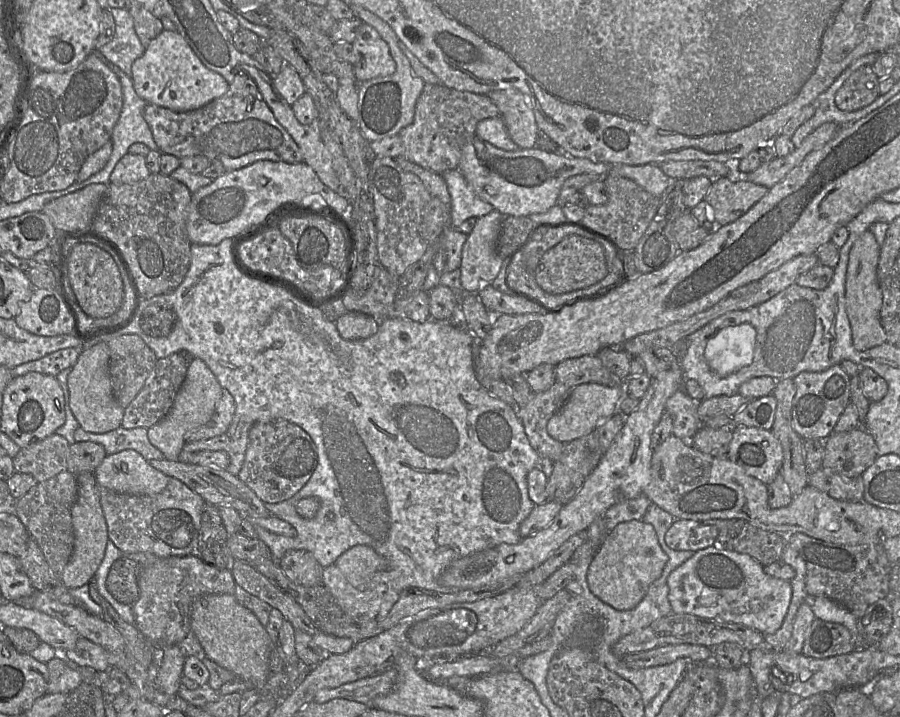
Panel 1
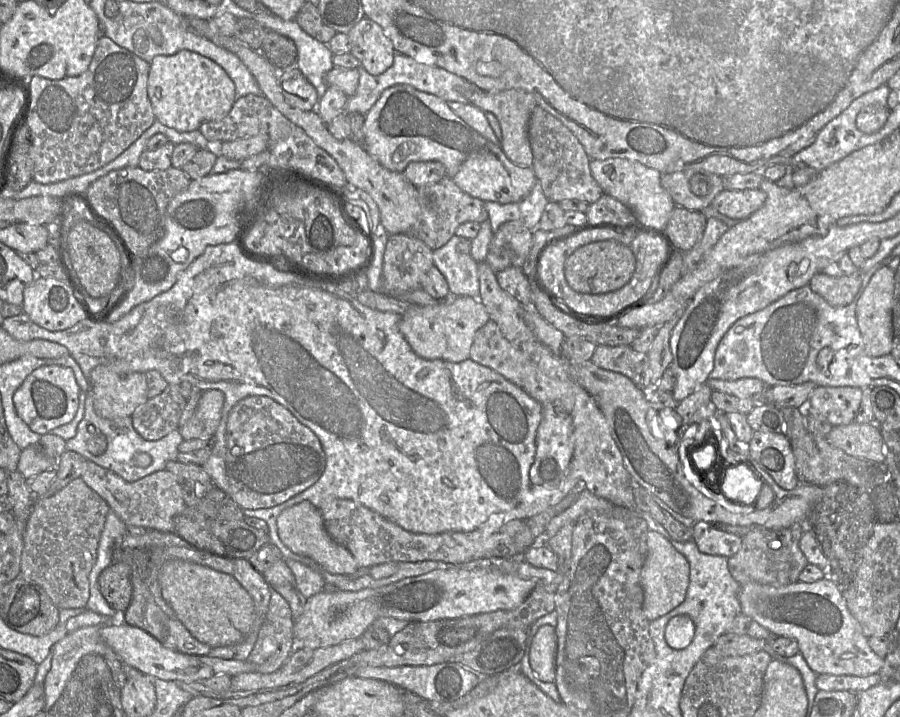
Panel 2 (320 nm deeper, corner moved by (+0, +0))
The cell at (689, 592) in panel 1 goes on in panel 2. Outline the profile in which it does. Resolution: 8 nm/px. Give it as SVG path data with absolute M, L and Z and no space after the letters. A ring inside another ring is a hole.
M831 576L816 582L797 581L788 585L775 586L748 582L741 584L738 599L741 613L751 617L769 630L773 636L793 638L798 642L799 653L816 674L869 676L879 673L884 657L877 655L868 644L868 637L862 631L857 619L847 608L840 586Z

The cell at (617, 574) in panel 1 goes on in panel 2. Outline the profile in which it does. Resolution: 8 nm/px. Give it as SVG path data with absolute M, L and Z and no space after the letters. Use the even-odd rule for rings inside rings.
M647 533L647 557L641 570L640 580L644 592L643 613L652 621L679 606L686 597L690 566L686 557L660 533Z

